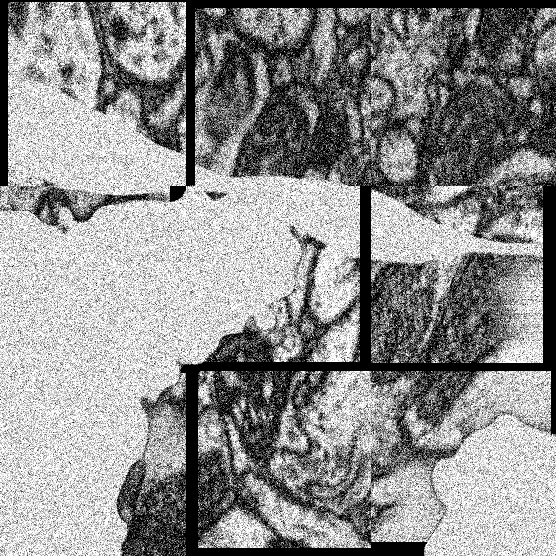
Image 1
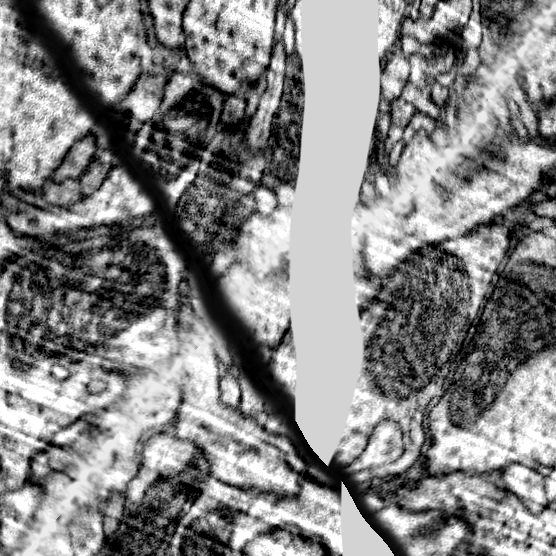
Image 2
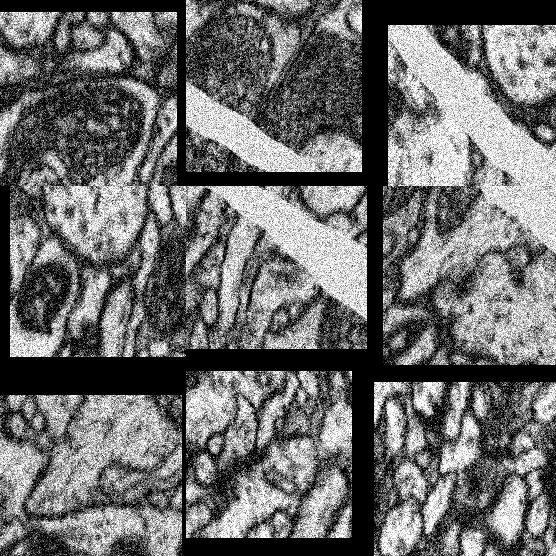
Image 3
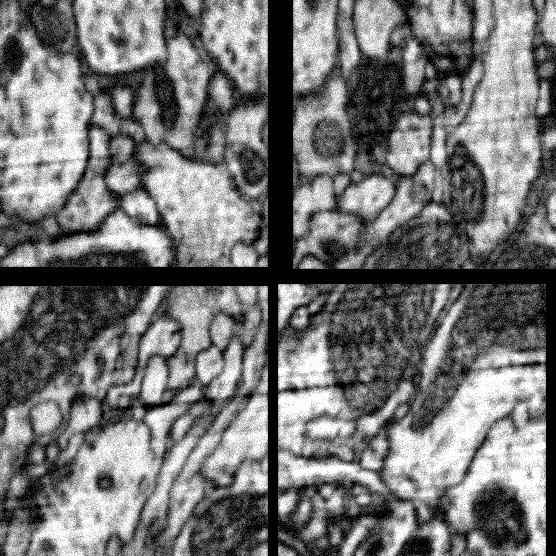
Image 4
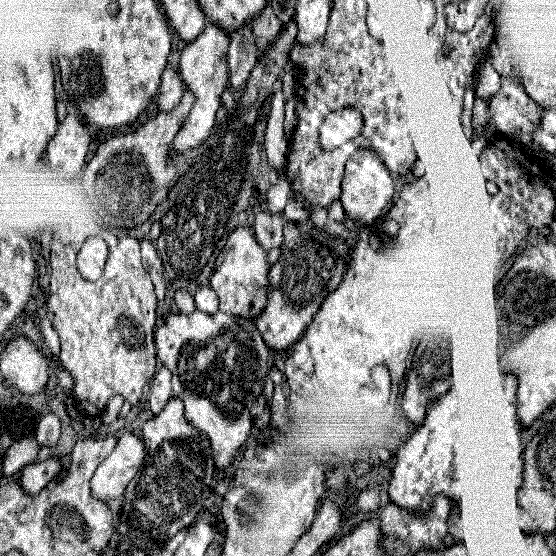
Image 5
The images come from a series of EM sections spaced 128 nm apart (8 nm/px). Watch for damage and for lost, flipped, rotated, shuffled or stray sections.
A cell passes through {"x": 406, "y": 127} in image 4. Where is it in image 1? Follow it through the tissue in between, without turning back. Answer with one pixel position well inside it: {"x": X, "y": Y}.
{"x": 399, "y": 155}

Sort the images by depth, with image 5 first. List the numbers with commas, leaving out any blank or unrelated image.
5, 1, 2, 3, 4

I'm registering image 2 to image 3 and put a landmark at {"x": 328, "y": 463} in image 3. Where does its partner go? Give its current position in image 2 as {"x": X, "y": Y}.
{"x": 171, "y": 458}

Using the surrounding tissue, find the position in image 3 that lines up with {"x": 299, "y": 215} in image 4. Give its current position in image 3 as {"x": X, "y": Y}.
{"x": 290, "y": 190}

